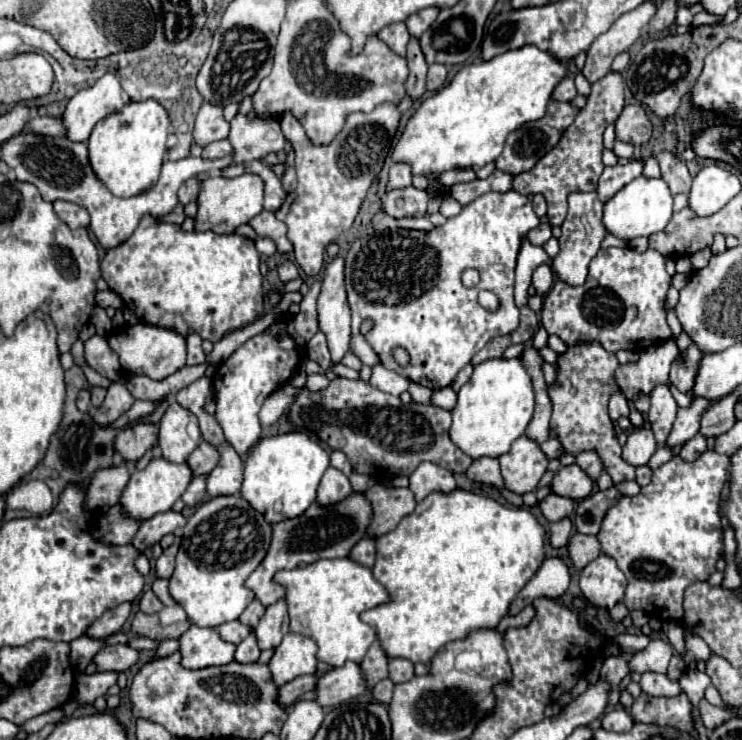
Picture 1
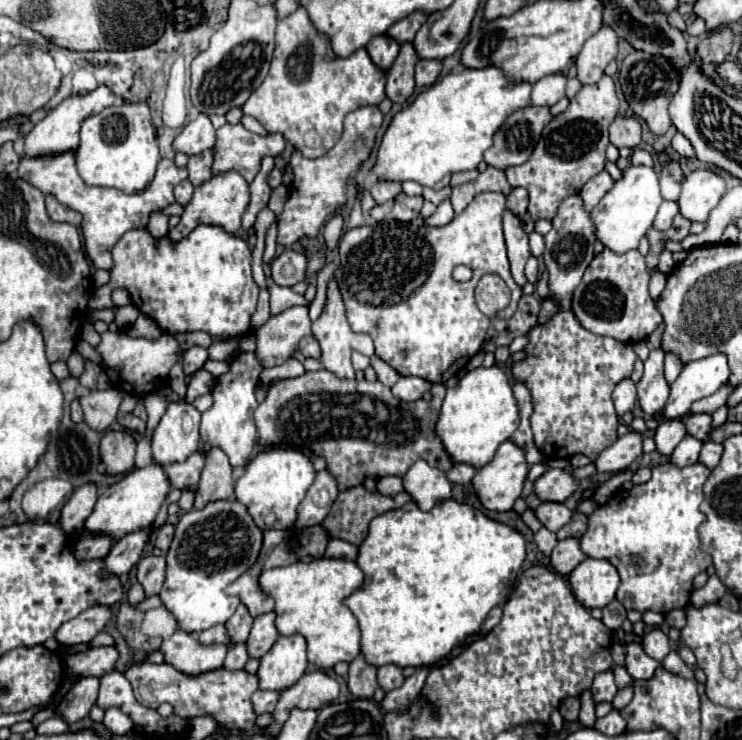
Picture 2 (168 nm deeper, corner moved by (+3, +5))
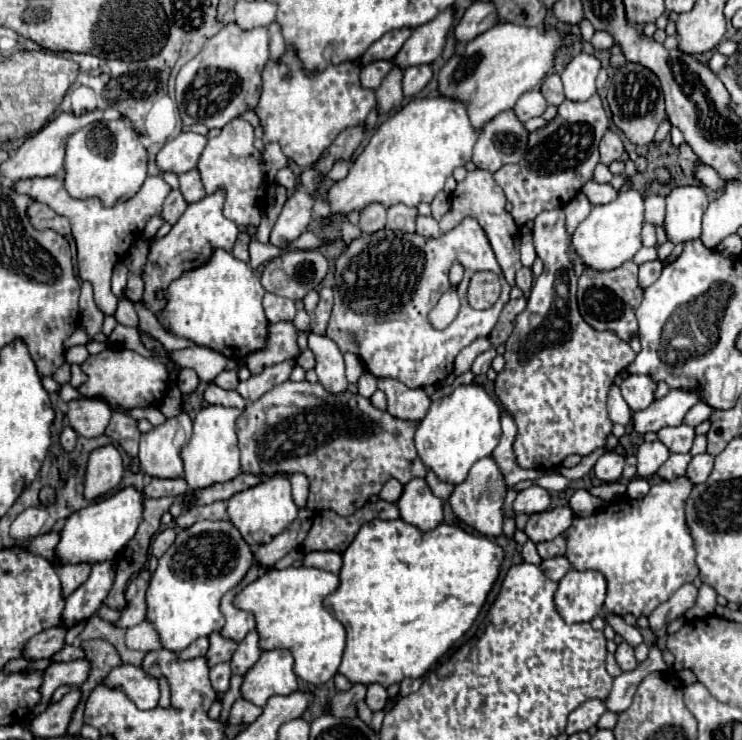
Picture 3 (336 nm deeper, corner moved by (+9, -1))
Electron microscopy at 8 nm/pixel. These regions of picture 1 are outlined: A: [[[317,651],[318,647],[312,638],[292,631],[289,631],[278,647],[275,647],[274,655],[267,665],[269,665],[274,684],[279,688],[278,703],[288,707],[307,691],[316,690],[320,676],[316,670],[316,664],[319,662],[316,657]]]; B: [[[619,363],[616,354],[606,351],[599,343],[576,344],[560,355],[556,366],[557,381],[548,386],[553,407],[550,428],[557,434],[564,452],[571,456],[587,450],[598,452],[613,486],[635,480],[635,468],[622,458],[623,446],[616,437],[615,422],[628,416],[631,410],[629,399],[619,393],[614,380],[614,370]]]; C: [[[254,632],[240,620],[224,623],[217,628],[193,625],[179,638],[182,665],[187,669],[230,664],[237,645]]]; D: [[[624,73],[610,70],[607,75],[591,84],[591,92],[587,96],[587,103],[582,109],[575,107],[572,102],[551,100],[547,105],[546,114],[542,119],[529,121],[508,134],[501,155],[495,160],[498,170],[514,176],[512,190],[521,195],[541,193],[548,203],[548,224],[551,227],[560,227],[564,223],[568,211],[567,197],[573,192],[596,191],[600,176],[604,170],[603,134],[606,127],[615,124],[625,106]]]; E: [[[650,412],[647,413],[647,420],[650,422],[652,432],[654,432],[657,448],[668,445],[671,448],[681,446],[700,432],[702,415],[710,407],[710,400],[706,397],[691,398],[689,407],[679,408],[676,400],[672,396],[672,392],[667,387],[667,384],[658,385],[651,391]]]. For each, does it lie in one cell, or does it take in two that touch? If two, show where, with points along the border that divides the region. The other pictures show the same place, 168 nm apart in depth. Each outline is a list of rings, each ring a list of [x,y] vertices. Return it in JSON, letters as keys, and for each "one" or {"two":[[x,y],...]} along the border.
{"A":{"two":[[316,672],[299,674],[282,684],[279,688]]},"B":{"two":[[618,392],[616,391],[608,399],[606,405],[607,415],[614,422]]},"C":{"two":[[217,628],[218,633],[225,640],[232,642],[236,646]]},"D":{"two":[[580,109],[555,145],[529,170],[518,172],[514,176]]},"E":{"two":[[678,407],[671,431],[665,440],[667,443]]}}

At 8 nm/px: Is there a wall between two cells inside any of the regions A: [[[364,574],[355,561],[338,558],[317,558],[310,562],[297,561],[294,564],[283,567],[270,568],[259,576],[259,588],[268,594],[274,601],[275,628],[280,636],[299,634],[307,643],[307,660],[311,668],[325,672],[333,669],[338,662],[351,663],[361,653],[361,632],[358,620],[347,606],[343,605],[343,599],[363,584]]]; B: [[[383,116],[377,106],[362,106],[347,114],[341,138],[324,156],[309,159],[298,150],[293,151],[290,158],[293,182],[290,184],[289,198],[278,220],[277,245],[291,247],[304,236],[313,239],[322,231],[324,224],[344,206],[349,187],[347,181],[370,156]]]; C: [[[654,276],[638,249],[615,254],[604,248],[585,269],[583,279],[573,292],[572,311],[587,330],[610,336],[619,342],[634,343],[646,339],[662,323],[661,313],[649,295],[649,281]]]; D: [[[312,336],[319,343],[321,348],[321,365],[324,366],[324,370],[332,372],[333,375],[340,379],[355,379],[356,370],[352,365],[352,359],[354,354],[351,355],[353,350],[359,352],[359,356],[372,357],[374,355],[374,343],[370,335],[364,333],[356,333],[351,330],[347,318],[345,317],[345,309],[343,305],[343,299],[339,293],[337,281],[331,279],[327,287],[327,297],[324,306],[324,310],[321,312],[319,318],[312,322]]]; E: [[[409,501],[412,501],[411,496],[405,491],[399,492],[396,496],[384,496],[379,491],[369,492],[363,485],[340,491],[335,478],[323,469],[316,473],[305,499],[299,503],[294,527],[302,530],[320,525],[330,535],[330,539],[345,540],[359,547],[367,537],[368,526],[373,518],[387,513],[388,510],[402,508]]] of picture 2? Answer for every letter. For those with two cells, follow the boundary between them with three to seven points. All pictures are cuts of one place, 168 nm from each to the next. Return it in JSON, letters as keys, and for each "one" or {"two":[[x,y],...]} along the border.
{"A":"one","B":"one","C":"one","D":"one","E":{"two":[[340,491],[330,508],[320,524]]}}

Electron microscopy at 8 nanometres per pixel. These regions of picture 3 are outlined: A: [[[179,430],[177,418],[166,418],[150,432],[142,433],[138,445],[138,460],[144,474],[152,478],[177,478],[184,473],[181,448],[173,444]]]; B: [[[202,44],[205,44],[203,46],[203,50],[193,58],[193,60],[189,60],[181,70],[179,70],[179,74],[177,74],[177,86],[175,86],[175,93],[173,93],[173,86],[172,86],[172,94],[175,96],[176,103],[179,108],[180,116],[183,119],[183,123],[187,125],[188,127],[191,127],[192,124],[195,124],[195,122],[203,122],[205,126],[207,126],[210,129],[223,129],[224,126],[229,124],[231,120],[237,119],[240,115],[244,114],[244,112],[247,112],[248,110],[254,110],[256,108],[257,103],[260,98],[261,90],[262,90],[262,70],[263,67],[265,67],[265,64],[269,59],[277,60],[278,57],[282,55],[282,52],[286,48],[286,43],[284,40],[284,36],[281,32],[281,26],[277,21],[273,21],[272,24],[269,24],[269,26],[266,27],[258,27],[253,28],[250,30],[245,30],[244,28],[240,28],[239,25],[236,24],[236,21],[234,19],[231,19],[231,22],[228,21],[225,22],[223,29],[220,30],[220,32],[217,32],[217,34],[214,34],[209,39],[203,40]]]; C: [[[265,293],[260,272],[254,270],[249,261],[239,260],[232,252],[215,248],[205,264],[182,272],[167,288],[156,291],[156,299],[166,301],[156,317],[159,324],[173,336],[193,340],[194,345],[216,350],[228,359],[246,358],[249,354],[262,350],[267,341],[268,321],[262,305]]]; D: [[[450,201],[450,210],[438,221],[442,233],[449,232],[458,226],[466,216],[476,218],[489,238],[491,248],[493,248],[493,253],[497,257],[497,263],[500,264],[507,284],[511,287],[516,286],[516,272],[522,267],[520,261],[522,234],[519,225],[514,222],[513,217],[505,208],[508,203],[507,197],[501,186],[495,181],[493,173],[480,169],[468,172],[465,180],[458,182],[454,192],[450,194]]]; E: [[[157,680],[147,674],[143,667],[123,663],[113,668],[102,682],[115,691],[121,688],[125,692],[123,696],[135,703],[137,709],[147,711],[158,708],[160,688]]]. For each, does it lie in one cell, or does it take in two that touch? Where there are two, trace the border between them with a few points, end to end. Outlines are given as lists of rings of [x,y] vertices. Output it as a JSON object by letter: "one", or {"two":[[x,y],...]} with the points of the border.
{"A":"one","B":{"two":[[266,27],[269,36],[270,58]]},"C":"one","D":"one","E":"one"}

